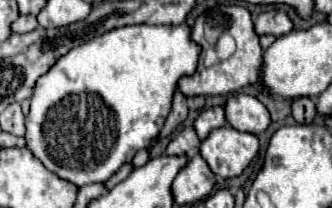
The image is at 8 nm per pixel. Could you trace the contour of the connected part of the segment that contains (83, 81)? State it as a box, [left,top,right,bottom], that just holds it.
[25,25,201,187]

